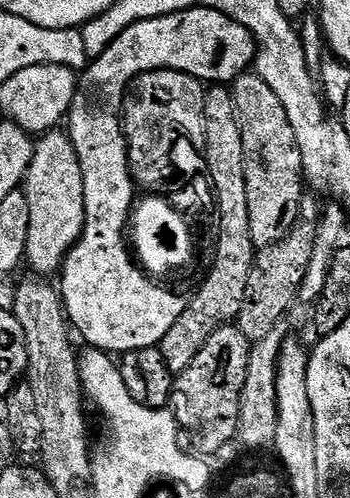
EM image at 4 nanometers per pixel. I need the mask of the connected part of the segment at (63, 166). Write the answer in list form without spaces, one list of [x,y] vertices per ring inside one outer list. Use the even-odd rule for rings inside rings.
[[[56,128],[35,142],[33,160],[21,189],[29,200],[26,265],[31,265],[36,275],[51,276],[47,274],[54,270],[56,273],[62,267],[85,224],[85,180],[81,176],[81,160],[77,160],[70,133]]]

